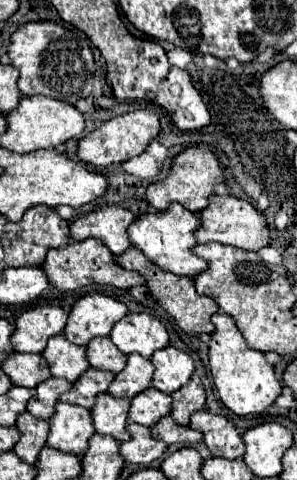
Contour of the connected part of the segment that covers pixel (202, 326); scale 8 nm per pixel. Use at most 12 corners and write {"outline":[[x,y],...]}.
{"outline":[[141,250],[115,256],[187,334],[213,334],[217,302],[193,278],[161,270]]}

